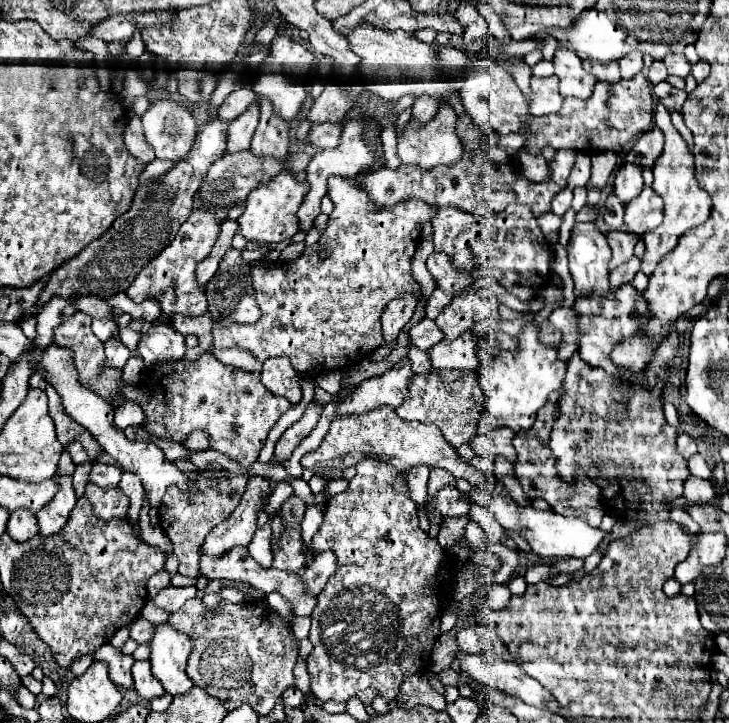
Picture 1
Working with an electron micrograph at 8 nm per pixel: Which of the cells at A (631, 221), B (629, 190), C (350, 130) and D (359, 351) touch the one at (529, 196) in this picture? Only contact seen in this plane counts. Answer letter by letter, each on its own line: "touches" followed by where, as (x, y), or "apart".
A: apart
B: apart
C: touches (368, 170)
D: touches (392, 205)

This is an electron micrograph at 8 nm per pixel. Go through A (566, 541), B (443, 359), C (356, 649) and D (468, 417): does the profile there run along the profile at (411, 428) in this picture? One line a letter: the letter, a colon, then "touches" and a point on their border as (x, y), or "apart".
A: touches (485, 486)
B: apart
C: touches (381, 459)
D: touches (426, 423)

